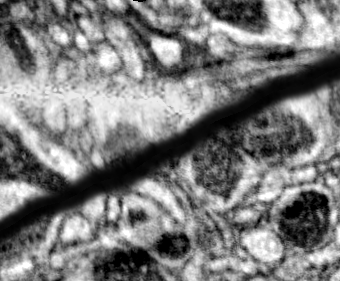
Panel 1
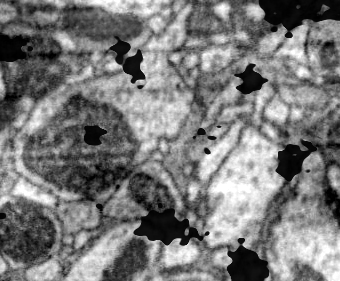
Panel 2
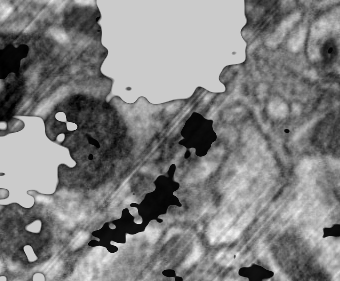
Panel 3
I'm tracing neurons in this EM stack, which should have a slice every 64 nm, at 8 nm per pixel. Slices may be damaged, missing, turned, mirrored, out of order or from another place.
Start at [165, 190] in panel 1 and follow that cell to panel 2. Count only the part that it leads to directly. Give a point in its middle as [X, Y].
[121, 261]

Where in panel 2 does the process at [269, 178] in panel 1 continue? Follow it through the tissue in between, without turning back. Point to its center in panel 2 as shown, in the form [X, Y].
[85, 215]

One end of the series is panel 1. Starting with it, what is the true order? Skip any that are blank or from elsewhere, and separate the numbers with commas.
1, 3, 2

